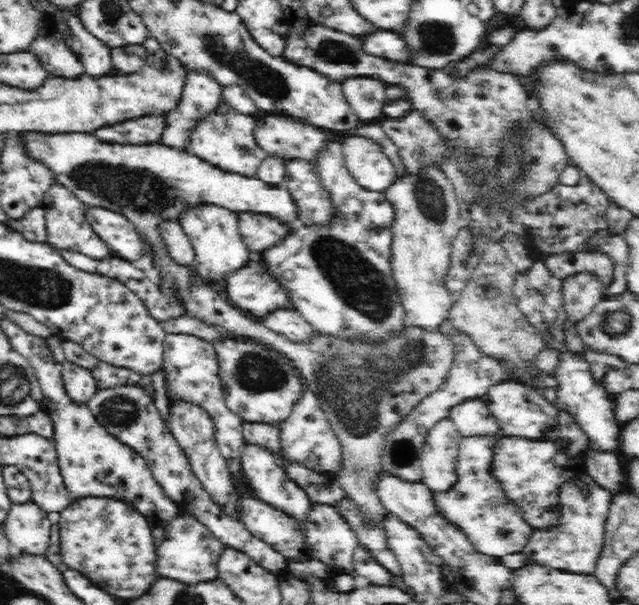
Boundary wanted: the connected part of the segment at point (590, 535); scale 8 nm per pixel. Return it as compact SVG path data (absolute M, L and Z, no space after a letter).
M589 474L572 480L560 488L560 524L548 530L535 530L528 539L528 546L522 552L540 566L558 568L566 572L594 574L594 566L600 554L604 536L605 516L608 514L614 494Z

